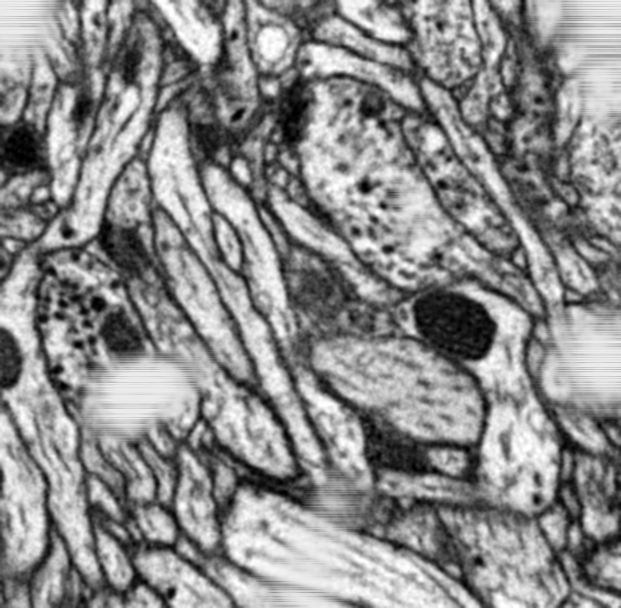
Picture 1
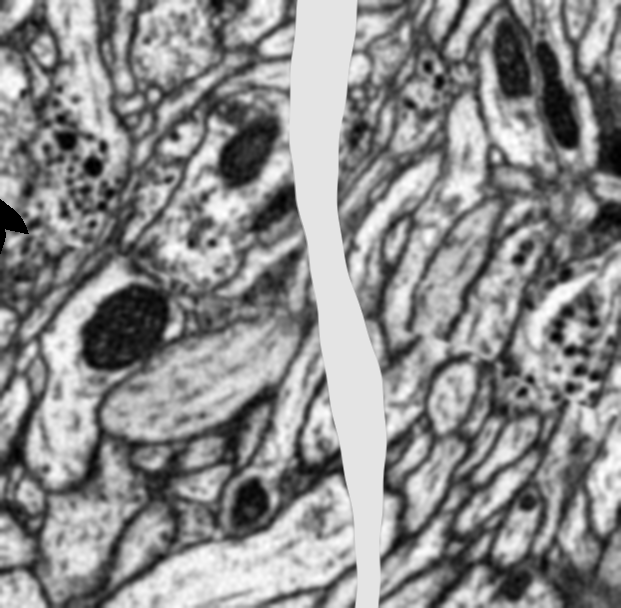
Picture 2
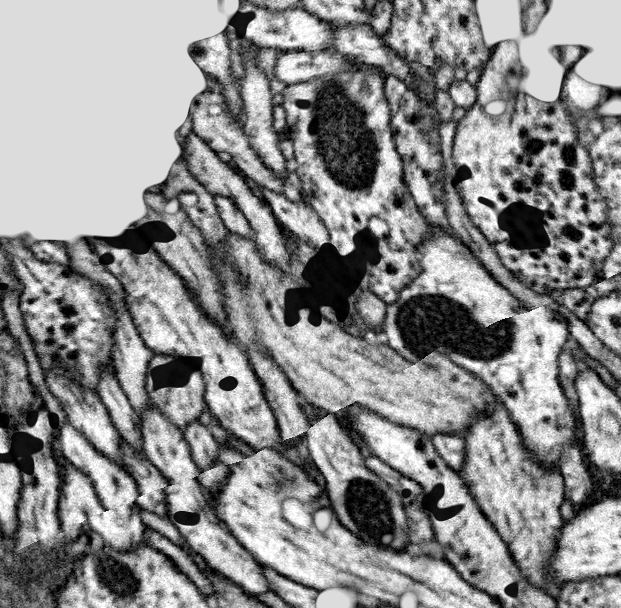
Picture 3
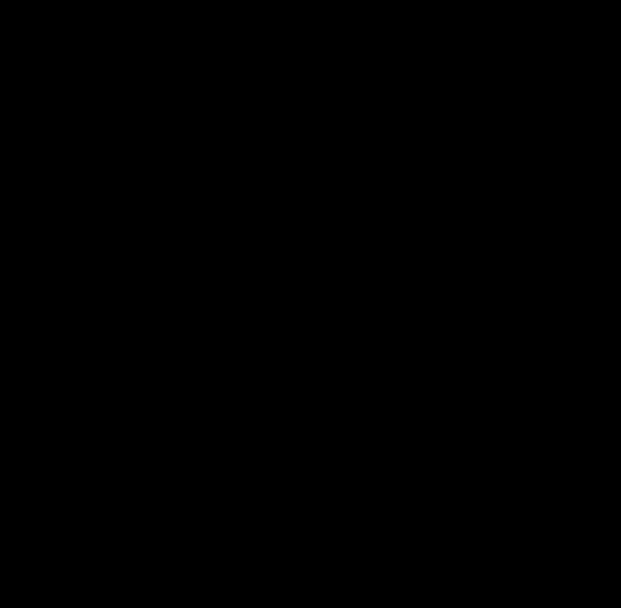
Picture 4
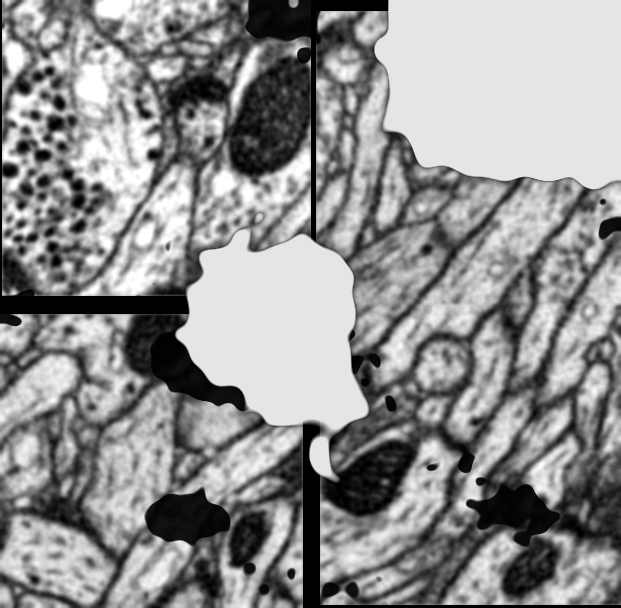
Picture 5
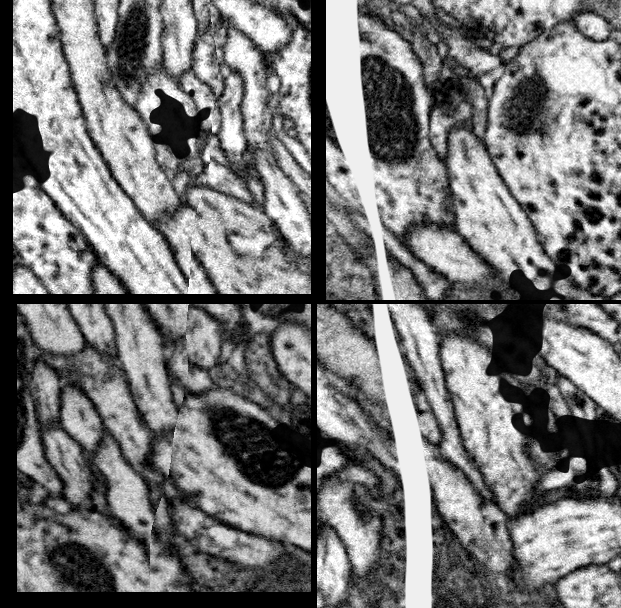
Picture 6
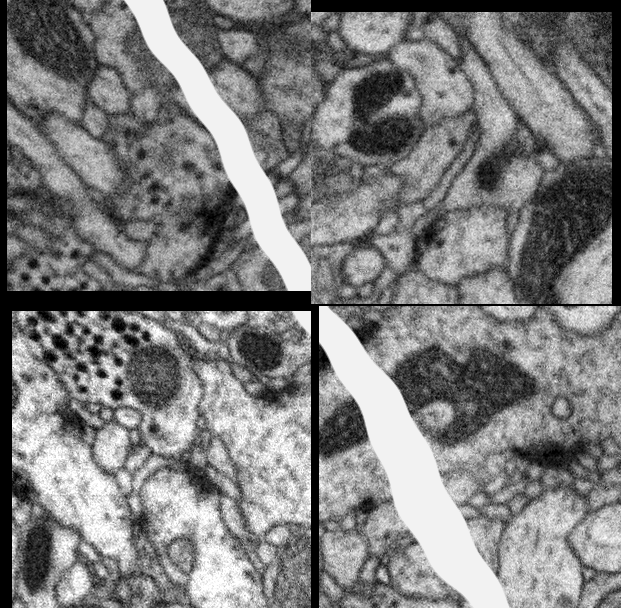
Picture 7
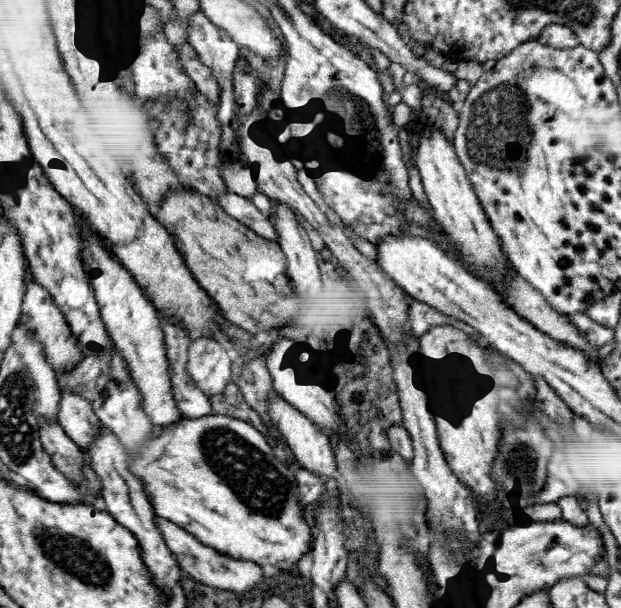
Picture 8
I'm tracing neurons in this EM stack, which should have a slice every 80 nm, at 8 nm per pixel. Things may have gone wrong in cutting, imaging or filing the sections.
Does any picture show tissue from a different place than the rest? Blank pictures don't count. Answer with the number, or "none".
7

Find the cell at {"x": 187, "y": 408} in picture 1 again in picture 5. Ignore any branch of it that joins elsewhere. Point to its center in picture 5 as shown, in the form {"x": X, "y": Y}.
{"x": 442, "y": 368}

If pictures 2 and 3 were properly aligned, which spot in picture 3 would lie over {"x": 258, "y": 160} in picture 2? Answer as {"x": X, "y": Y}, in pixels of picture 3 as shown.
{"x": 334, "y": 153}

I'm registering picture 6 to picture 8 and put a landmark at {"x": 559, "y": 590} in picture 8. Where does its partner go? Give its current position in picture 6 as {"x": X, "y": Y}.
{"x": 575, "y": 574}

